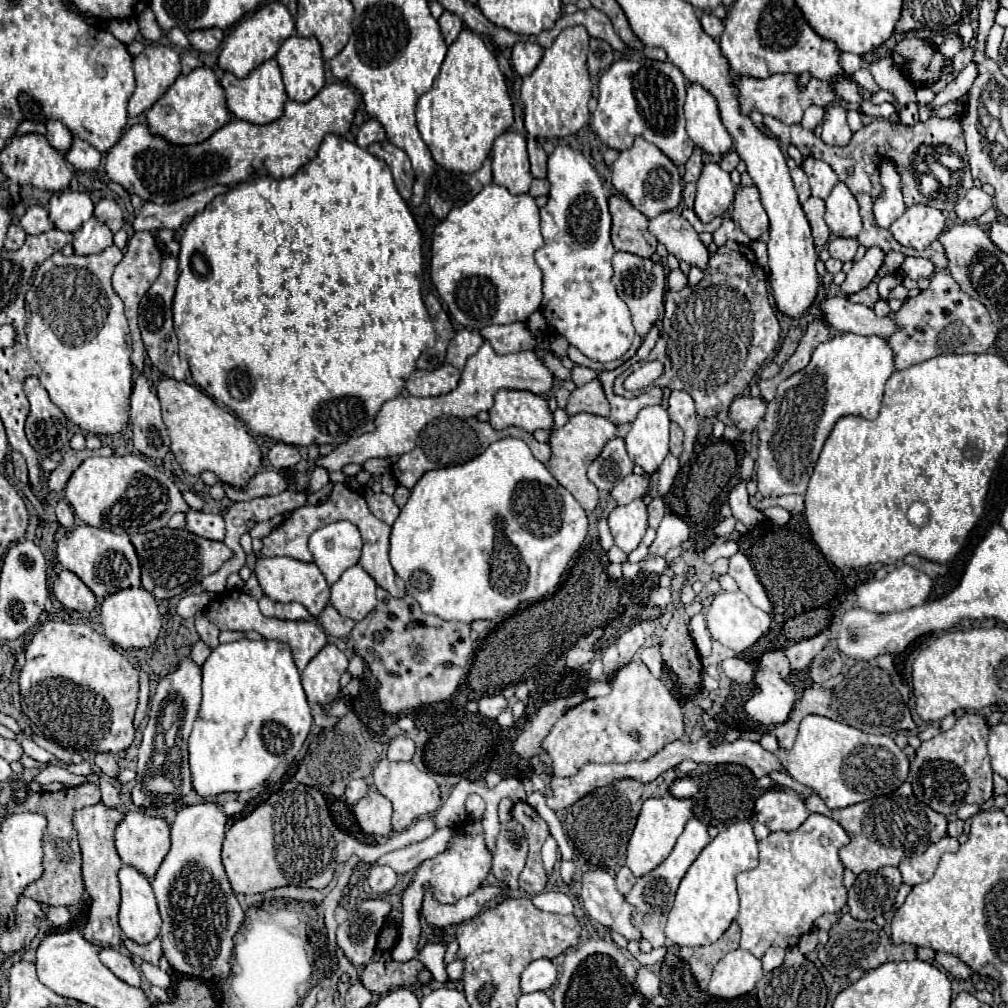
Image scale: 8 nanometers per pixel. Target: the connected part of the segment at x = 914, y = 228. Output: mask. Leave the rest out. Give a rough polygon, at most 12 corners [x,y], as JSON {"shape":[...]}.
{"shape":[[912,205],[890,233],[922,251],[936,241],[946,219],[928,205]]}

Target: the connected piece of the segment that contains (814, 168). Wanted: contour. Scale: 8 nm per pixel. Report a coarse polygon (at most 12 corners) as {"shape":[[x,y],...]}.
{"shape":[[806,157],[802,169],[812,195],[826,199],[838,183],[828,163]]}

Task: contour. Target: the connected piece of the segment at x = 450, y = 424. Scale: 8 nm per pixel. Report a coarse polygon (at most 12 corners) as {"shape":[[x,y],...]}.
{"shape":[[442,417],[392,465],[412,489],[430,469],[466,463],[502,437],[528,443],[544,465],[550,445],[532,433],[492,429],[476,417]]}

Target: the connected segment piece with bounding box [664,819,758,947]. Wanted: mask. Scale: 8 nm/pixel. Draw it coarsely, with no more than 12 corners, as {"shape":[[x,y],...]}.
{"shape":[[750,821],[714,837],[676,891],[664,935],[718,941],[738,913],[736,875],[758,865]]}

